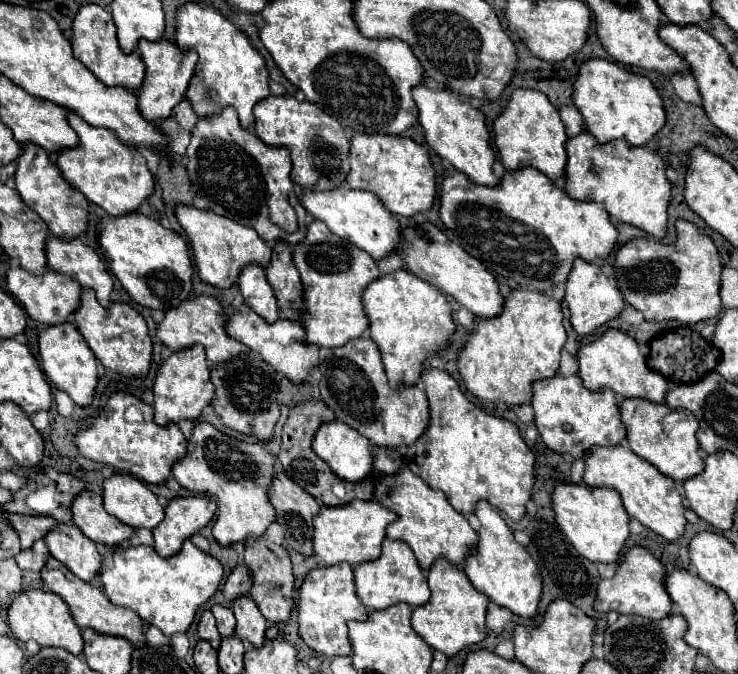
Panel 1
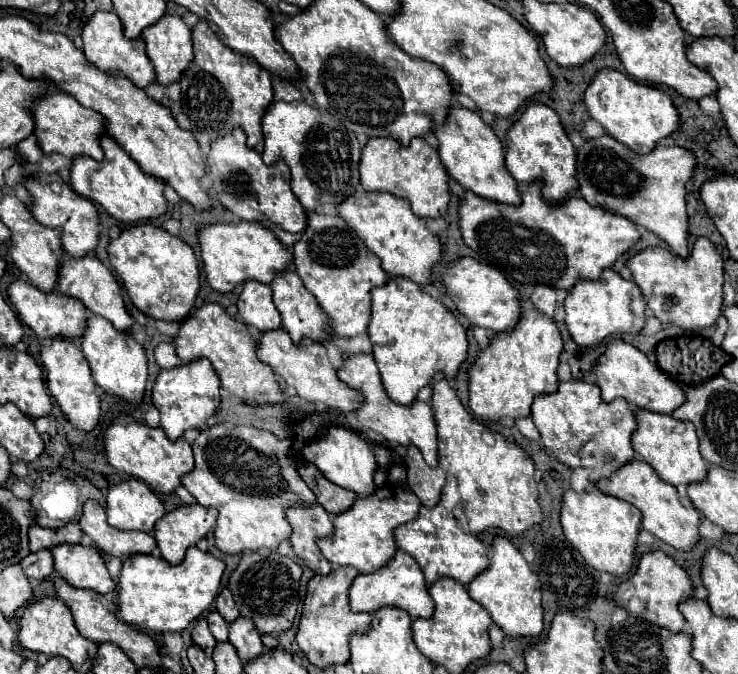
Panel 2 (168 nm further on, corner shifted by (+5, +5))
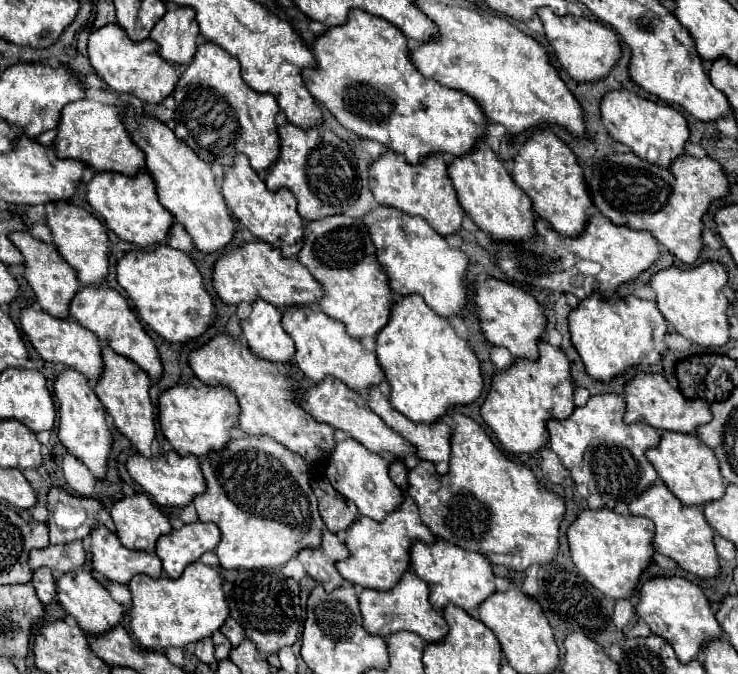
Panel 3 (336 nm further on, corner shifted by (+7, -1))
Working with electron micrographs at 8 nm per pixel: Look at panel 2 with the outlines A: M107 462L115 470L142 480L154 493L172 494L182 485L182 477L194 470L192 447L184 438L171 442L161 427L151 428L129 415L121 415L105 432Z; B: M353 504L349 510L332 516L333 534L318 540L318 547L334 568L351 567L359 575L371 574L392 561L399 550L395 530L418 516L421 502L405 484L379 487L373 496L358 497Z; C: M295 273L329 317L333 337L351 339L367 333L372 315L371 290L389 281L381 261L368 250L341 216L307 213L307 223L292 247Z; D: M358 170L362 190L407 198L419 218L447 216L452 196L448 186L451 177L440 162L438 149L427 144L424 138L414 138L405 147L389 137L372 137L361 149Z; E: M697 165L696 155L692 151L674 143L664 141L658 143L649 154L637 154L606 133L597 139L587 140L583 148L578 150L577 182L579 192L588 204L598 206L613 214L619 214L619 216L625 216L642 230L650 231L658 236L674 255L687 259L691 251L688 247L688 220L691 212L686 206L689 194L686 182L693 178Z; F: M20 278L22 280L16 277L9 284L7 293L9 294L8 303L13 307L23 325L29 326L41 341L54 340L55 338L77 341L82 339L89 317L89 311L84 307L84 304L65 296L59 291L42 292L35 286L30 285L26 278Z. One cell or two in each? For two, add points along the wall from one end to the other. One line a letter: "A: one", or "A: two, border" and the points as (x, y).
A: one
B: one
C: one
D: one
E: one
F: one

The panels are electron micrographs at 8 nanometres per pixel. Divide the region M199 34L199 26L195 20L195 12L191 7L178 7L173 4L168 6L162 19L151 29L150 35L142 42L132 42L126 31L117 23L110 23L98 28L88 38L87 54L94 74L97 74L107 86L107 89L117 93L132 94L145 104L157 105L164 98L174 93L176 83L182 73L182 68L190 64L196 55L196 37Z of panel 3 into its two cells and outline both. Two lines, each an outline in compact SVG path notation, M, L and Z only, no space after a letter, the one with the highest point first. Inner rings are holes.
M170 4L162 19L151 29L149 38L158 47L159 59L182 69L196 55L198 34L194 10Z
M117 23L106 24L90 34L87 54L94 74L103 80L107 89L132 94L145 104L157 105L173 94L182 73L180 68L159 59L158 47L149 37L142 42L132 42Z

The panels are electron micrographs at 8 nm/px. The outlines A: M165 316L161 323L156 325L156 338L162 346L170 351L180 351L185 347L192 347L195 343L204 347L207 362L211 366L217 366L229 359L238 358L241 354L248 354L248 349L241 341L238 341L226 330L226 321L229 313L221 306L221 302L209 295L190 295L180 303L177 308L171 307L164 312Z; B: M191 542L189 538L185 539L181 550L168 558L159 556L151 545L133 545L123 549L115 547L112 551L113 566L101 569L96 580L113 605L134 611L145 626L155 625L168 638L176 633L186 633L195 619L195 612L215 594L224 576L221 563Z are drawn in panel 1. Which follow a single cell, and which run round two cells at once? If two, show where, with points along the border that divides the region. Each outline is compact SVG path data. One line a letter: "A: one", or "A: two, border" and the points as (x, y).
A: one
B: one

